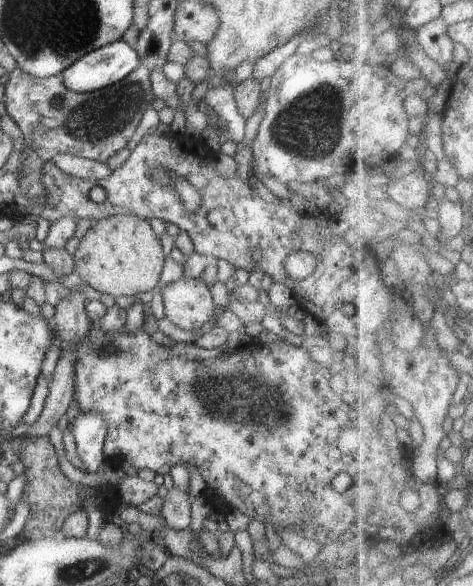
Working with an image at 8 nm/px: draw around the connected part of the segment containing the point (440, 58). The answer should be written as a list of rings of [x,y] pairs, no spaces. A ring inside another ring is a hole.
[[[434,22],[424,24],[418,31],[418,42],[422,45],[425,53],[434,59],[442,67],[446,67],[448,63],[456,63],[456,46],[454,38],[450,36],[450,24],[448,24],[448,32],[444,38],[434,38]]]

